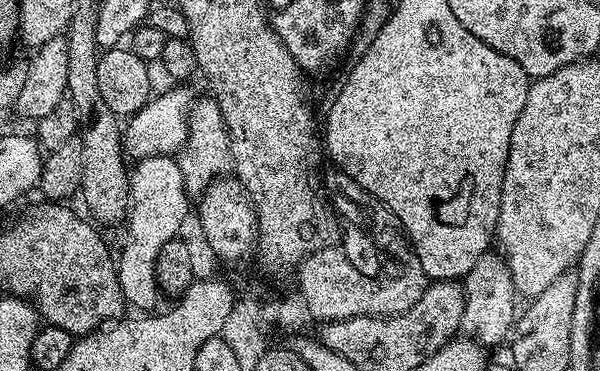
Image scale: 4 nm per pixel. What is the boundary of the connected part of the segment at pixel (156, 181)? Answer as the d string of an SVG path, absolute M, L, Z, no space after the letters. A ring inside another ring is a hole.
M154 155L138 160L130 172L131 205L125 220L127 240L123 252L117 255L117 277L121 293L128 304L136 307L136 312L151 313L161 300L159 282L155 276L157 253L165 246L165 241L180 234L183 222L187 219L189 196L178 162L170 155Z

